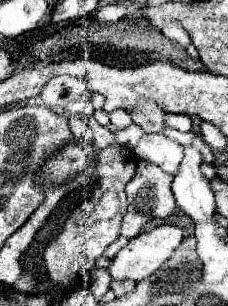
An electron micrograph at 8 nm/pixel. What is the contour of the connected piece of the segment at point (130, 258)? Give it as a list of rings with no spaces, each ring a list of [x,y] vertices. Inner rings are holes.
[[[159,226],[139,234],[113,258],[107,268],[113,280],[141,282],[149,278],[181,244],[183,230],[179,226]]]

